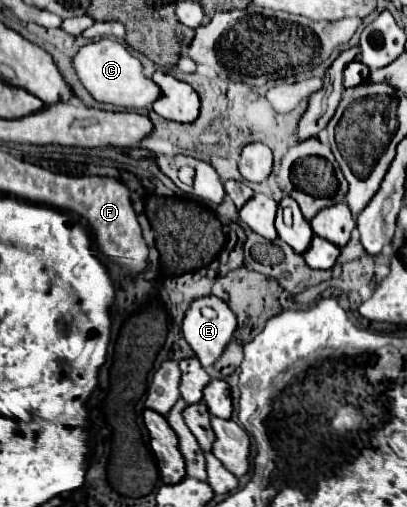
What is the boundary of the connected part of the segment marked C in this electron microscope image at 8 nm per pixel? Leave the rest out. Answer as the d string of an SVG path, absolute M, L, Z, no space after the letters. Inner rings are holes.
M100 39L96 43L84 45L72 61L82 85L100 103L110 103L126 109L146 109L152 107L152 103L162 95L162 89L144 75L140 59L136 59L122 43L114 39Z

